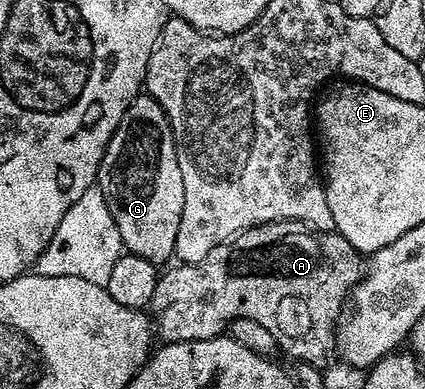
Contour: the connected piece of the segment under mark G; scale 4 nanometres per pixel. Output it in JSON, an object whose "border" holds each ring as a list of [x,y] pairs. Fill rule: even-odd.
{"border":[[[149,94],[137,95],[131,105],[127,105],[103,153],[103,161],[97,170],[97,183],[111,209],[111,217],[115,217],[122,248],[128,254],[138,255],[152,263],[168,264],[168,259],[172,260],[175,255],[175,237],[179,233],[179,217],[183,213],[183,173],[179,173],[173,130],[163,113],[163,105]]]}

